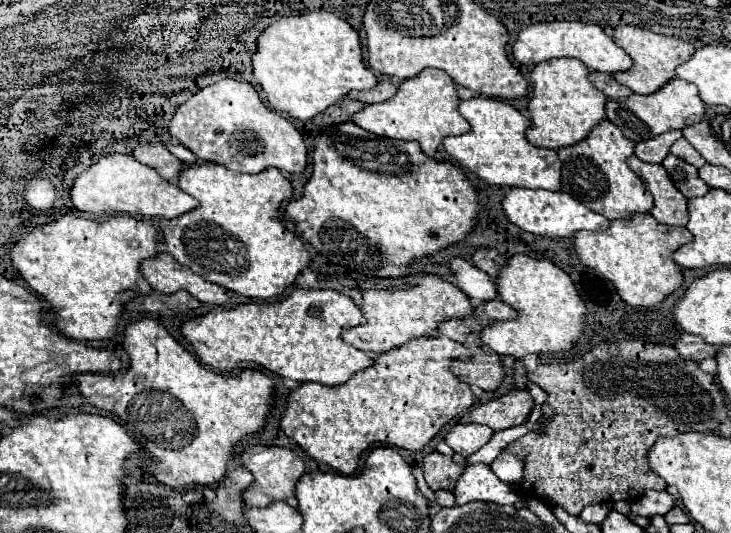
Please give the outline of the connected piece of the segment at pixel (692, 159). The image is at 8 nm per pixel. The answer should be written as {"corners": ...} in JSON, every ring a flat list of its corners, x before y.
{"corners":[[679,138,673,146,671,146,671,154,675,154,675,156,679,156,679,158,683,158,685,162,689,162,689,164,693,164,695,168,703,168,703,164,705,164,705,160,703,160,703,156,685,140,685,138]]}

